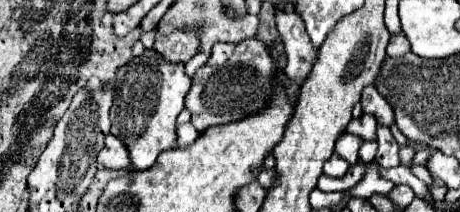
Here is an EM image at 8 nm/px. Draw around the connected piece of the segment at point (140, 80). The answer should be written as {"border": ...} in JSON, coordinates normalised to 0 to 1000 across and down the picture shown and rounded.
{"border":[[[317,231],[304,269],[265,307],[248,382],[248,495],[239,514],[243,637],[252,637],[278,703],[291,797],[322,797],[357,703],[383,693],[383,552],[400,514],[400,458],[417,410],[417,363],[404,354],[400,297],[361,288],[339,231]]]}

